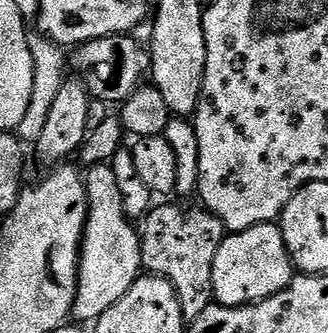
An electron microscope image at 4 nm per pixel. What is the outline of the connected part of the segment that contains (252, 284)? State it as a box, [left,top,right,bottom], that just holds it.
[212,223,295,307]

